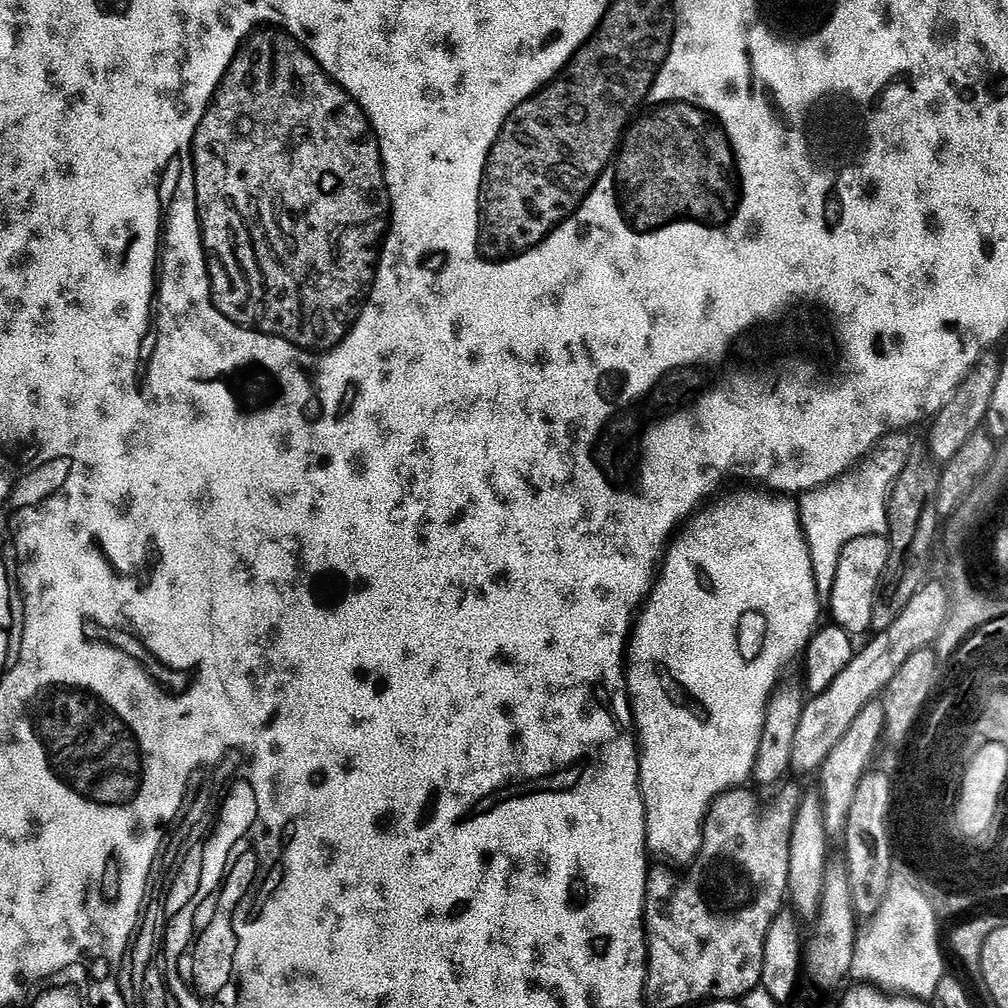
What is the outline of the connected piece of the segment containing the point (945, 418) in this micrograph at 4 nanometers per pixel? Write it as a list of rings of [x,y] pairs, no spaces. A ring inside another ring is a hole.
[[[992,350],[985,351],[968,371],[968,376],[956,387],[954,395],[942,405],[939,412],[935,413],[933,420],[936,421],[932,424],[932,433],[926,439],[926,445],[933,459],[947,462],[950,458],[954,458],[954,454],[958,454],[958,450],[966,444],[970,434],[985,427],[984,419],[989,419],[992,411],[1001,363],[1001,357],[996,357]]]

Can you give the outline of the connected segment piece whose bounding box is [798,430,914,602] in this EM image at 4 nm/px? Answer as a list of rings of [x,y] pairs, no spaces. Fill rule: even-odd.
[[[904,430],[889,432],[879,444],[861,459],[856,467],[843,472],[836,480],[811,488],[799,497],[800,524],[808,540],[814,570],[814,582],[821,601],[828,602],[838,575],[838,562],[843,547],[863,535],[888,535],[888,498],[907,459],[914,440]]]

